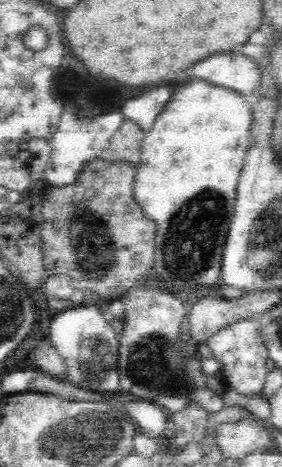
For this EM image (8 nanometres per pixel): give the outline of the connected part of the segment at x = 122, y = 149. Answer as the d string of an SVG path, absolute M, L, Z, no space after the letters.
M124 118L120 129L111 137L100 158L107 162L138 164L144 132L131 120Z

